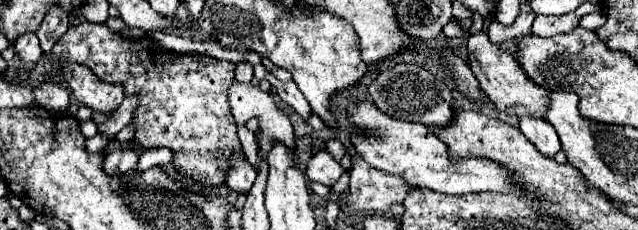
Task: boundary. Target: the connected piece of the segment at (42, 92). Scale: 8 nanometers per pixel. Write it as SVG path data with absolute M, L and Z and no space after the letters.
M38 83L32 93L36 95L36 101L42 109L48 111L66 111L70 103L68 89L56 85L56 83Z

